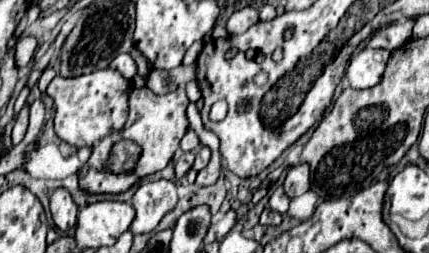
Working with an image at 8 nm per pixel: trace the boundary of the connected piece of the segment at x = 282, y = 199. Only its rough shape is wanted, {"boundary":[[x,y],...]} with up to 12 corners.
{"boundary":[[281,186],[273,190],[269,208],[281,214],[289,208],[289,198]]}

